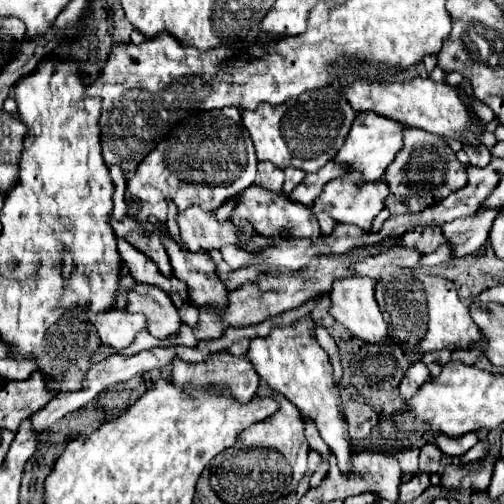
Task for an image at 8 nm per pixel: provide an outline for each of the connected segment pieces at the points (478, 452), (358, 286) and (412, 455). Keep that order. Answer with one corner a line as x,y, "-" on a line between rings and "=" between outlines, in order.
479,441
467,453
460,456
457,459
457,461
460,461
460,463
473,463
474,461
477,461
478,459
480,459
480,457
484,455
485,448
485,444
=
348,277
348,279
338,279
334,285
332,285
332,291
330,291
330,301
332,301
332,307
330,307
330,315
340,323
344,325
354,337
366,341
366,343
372,343
372,345
380,345
386,341
388,337
388,325
386,321
382,319
382,313
376,305
376,299
374,299
374,281
368,279
368,277
=
400,449
400,451
396,451
396,457
398,457
400,469
404,473
418,473
420,471
420,467
418,467
418,449

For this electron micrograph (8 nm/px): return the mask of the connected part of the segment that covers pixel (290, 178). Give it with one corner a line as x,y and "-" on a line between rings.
286,167
284,169
284,173
286,173
286,181
284,181
284,193
288,193
288,191
292,191
304,177
306,177
306,173
304,171
300,171
300,169
294,169
294,167

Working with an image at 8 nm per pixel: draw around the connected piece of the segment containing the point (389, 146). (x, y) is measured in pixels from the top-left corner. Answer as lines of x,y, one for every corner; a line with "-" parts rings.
358,113
344,145
334,155
334,163
342,165
346,173
360,173
362,181
370,183
384,175
384,167
392,163
396,151
400,149
400,143
402,143
402,123
372,113

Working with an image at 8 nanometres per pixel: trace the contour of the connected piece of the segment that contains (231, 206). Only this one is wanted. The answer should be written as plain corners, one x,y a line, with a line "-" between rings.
236,195
236,197
230,197
230,199
226,199
226,201
224,201
224,203
222,203
222,205
220,205
216,211
214,211
216,219
218,219
218,221
220,221
220,219
222,219
222,221
224,221
224,219
228,221
228,219
230,219
230,213
236,209
238,201
240,201
240,197
238,197
238,195

